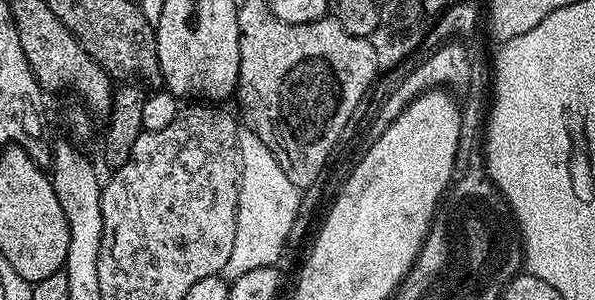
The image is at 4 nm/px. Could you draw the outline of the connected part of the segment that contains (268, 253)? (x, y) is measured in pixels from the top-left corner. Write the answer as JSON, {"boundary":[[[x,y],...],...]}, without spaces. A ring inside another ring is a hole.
{"boundary":[[[241,127],[238,138],[240,160],[240,186],[238,202],[238,228],[234,249],[223,265],[221,275],[232,281],[251,269],[277,265],[284,246],[296,222],[300,206],[299,187],[290,183],[281,165],[274,159],[266,144],[254,136],[248,127]]]}

